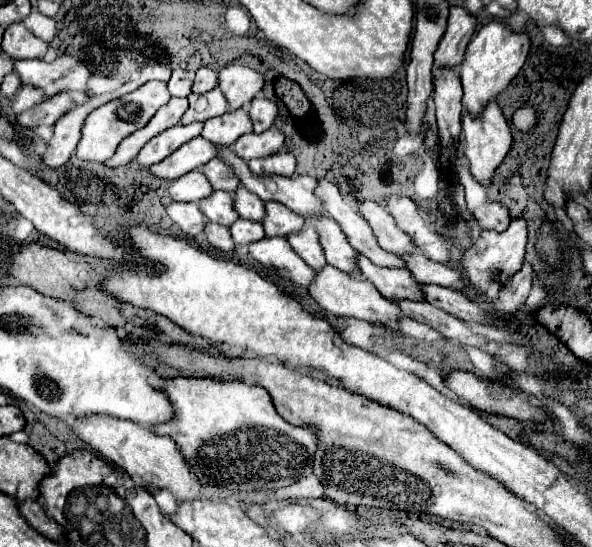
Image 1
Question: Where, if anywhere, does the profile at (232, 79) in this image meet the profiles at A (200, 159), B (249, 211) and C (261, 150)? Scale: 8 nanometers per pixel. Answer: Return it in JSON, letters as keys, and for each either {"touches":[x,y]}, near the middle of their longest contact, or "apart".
{"A":"apart","B":"apart","C":"apart"}

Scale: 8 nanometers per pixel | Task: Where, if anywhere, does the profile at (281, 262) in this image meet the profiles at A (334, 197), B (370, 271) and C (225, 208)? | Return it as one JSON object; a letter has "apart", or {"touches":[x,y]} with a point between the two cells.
{"A":"apart","B":"apart","C":"apart"}

